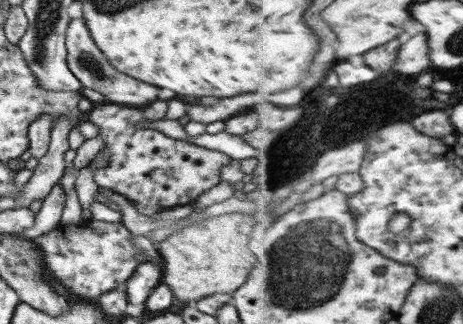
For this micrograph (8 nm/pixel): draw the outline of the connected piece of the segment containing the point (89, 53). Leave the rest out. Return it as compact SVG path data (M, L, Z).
M73 19L67 26L65 49L67 49L67 66L73 72L73 75L82 83L83 88L88 87L105 95L107 101L123 106L144 108L147 103L155 101L159 95L159 87L155 85L147 85L143 81L137 81L125 73L119 73L115 67L111 67L111 63L107 61L107 57L99 51L99 47L95 45L95 41L91 39L91 32L85 25L85 19Z

